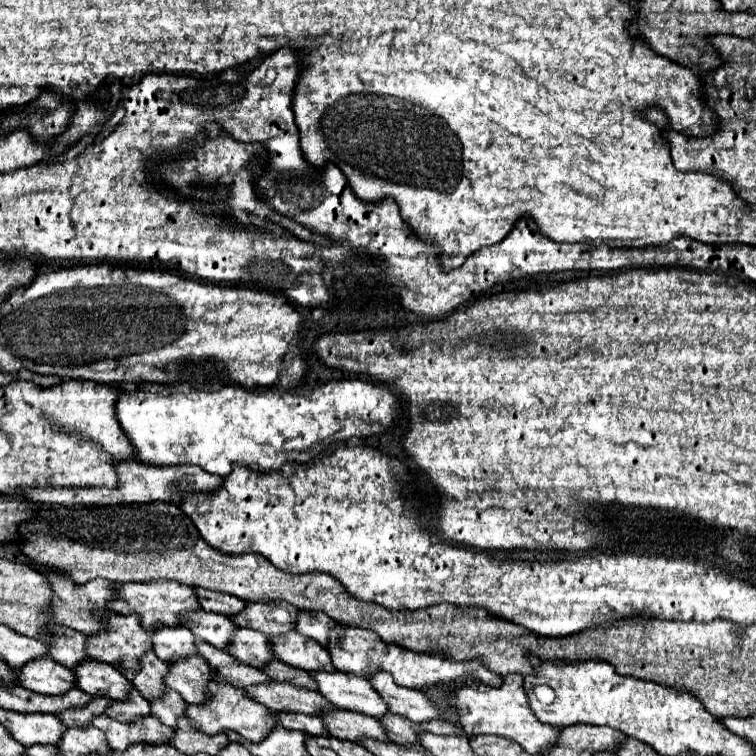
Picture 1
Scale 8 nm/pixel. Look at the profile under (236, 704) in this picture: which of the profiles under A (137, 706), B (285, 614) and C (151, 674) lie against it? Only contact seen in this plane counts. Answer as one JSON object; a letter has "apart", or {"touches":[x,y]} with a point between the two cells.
{"A":"apart","B":"apart","C":"apart"}

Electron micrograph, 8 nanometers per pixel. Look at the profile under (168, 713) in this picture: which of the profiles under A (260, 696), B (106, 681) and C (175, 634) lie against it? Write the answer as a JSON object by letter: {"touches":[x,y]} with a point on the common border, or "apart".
{"A":"apart","B":"apart","C":"apart"}

